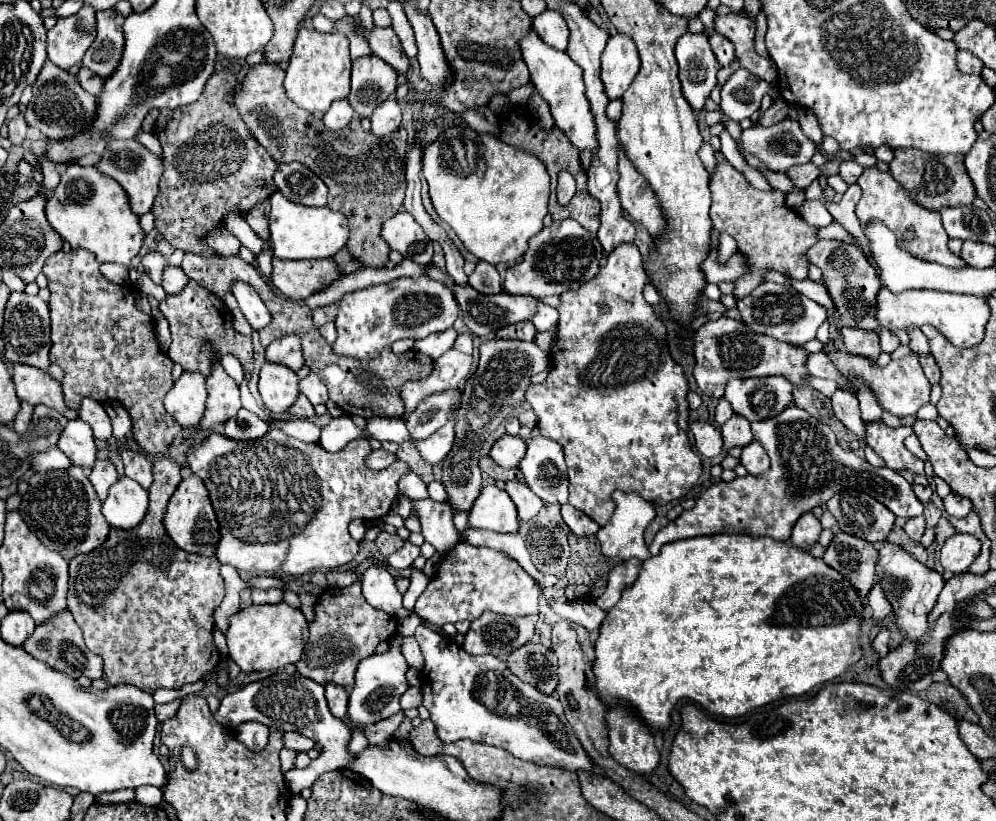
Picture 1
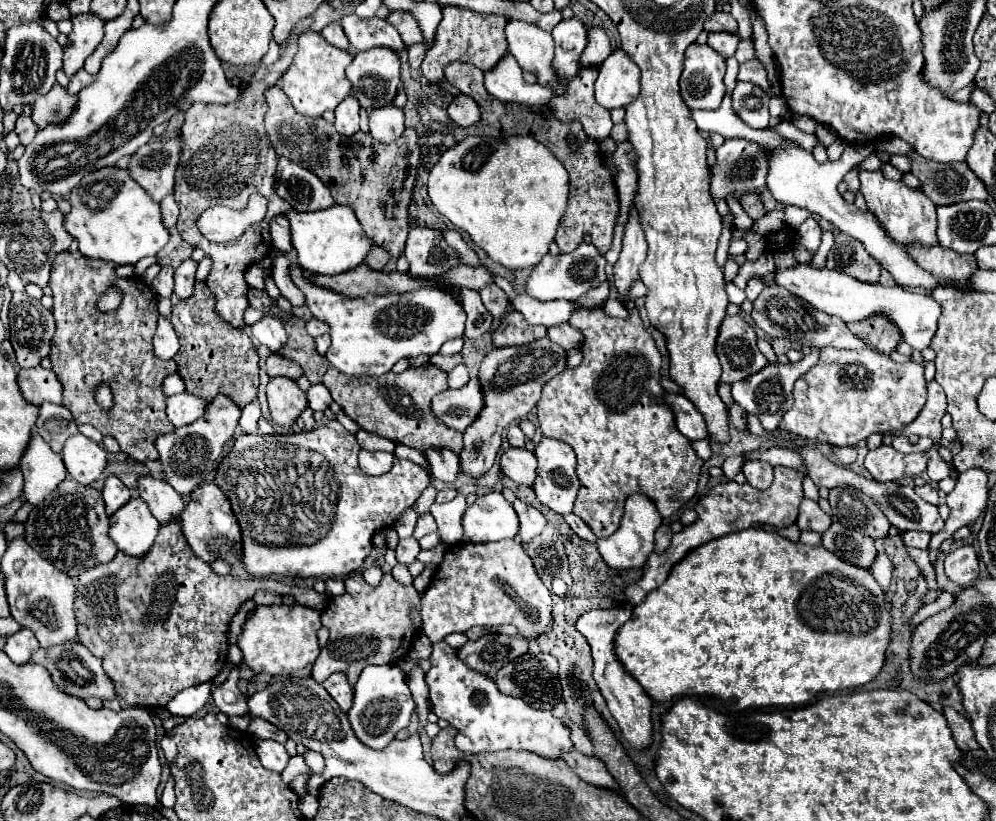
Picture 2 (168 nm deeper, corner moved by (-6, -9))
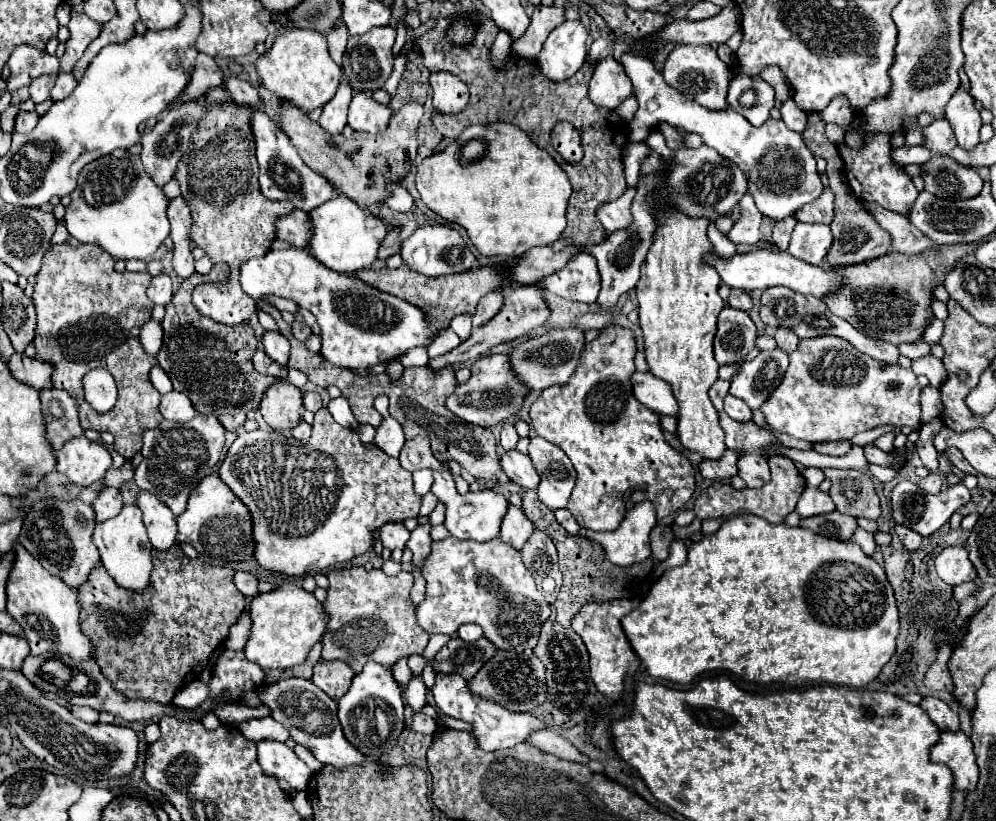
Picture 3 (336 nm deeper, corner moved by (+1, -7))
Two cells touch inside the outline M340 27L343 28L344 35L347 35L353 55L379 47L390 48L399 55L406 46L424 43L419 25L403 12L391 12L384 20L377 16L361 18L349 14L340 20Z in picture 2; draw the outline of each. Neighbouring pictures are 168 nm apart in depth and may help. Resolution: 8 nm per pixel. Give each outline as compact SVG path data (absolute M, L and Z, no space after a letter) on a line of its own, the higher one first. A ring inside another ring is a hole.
M391 12L386 20L397 29L397 33L399 33L406 46L411 46L415 43L424 43L419 25L417 25L416 21L410 15L403 12Z
M349 14L340 20L340 27L343 28L344 35L347 35L353 55L379 47L390 48L399 55L406 47L397 29L386 19L382 20L377 16L361 18L359 15Z

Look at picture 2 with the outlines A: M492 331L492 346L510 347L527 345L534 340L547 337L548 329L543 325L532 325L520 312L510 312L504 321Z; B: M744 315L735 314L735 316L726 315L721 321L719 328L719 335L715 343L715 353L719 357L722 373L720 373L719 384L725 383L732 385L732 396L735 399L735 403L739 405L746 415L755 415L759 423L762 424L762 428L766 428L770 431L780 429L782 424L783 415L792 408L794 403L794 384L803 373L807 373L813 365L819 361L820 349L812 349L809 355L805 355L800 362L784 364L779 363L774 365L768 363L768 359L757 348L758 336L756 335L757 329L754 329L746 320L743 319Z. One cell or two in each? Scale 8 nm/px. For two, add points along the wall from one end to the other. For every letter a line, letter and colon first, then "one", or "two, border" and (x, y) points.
A: one
B: two, border (768, 364), (756, 373), (744, 379), (738, 379), (731, 384)

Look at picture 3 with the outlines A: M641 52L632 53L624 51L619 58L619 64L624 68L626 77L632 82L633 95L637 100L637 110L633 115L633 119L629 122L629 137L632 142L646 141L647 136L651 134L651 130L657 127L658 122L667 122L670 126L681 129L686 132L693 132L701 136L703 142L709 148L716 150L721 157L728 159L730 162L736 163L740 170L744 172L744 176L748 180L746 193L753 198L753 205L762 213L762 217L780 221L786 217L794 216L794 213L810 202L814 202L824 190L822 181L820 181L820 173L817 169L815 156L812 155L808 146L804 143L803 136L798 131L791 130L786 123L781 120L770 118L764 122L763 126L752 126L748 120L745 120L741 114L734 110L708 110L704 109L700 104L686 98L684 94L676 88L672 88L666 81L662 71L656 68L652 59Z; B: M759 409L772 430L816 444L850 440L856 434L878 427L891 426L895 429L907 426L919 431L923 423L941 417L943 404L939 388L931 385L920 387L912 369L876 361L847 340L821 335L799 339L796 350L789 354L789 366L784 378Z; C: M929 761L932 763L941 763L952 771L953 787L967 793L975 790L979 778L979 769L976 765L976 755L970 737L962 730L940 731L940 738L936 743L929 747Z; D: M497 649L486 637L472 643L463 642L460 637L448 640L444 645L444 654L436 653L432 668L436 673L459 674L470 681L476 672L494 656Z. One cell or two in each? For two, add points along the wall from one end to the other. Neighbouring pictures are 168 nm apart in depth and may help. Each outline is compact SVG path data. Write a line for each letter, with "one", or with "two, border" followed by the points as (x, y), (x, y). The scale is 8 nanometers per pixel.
A: one
B: two, border (923, 387), (920, 390), (919, 400), (921, 409), (920, 419), (923, 422)
C: one
D: one

